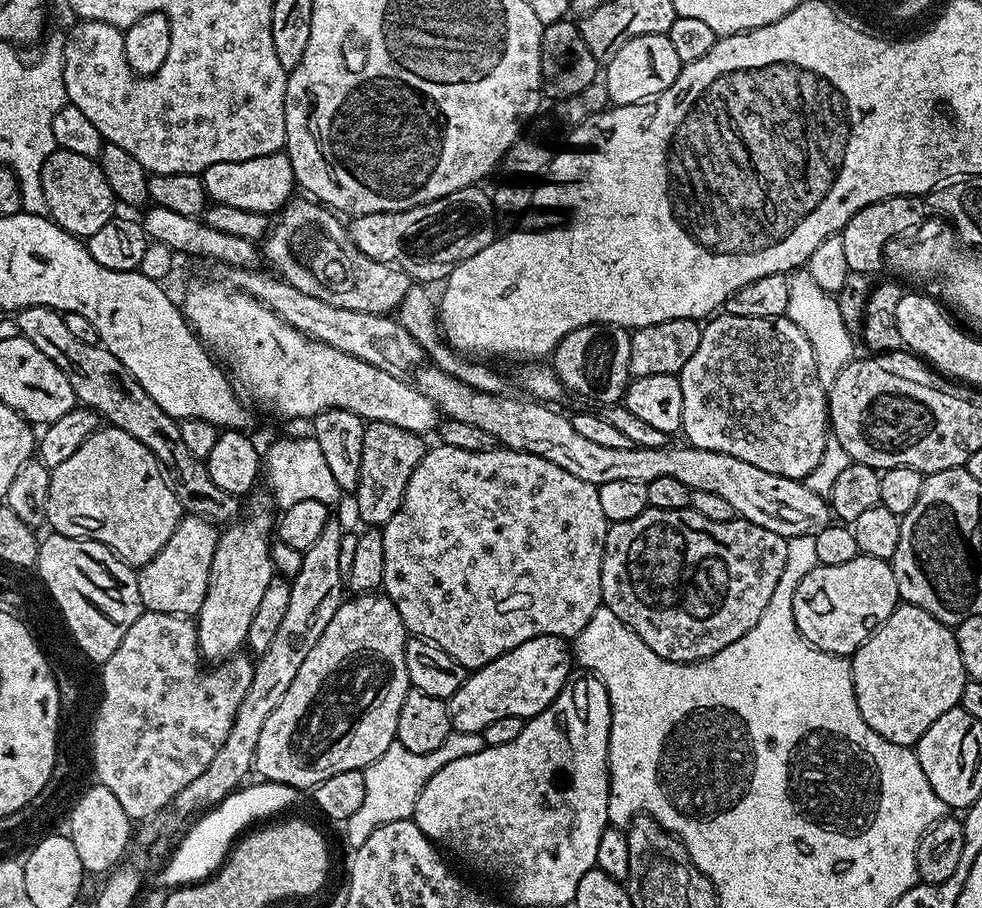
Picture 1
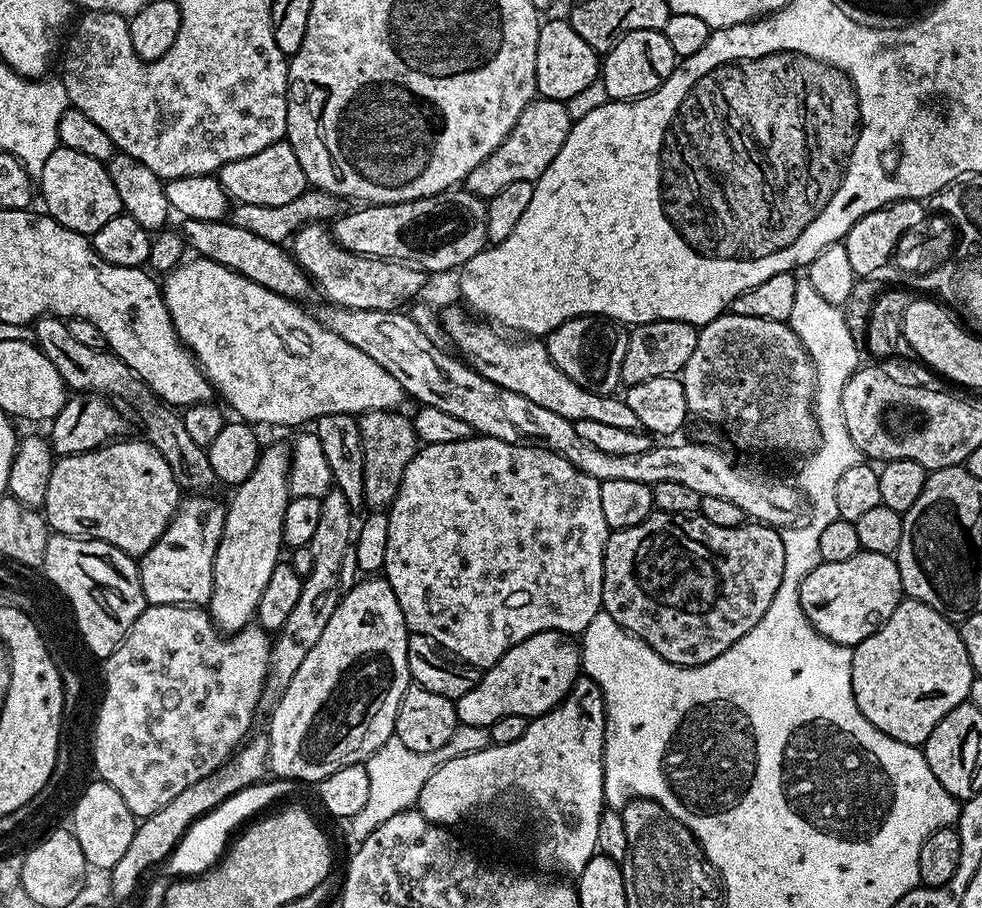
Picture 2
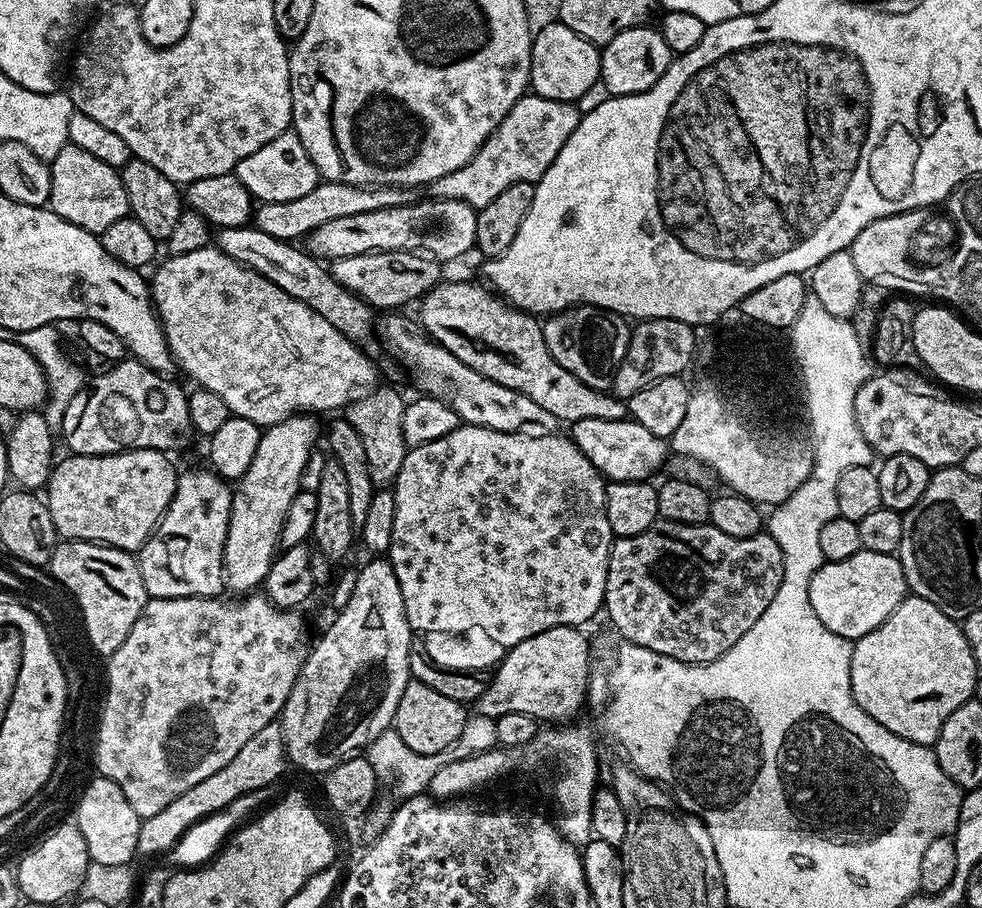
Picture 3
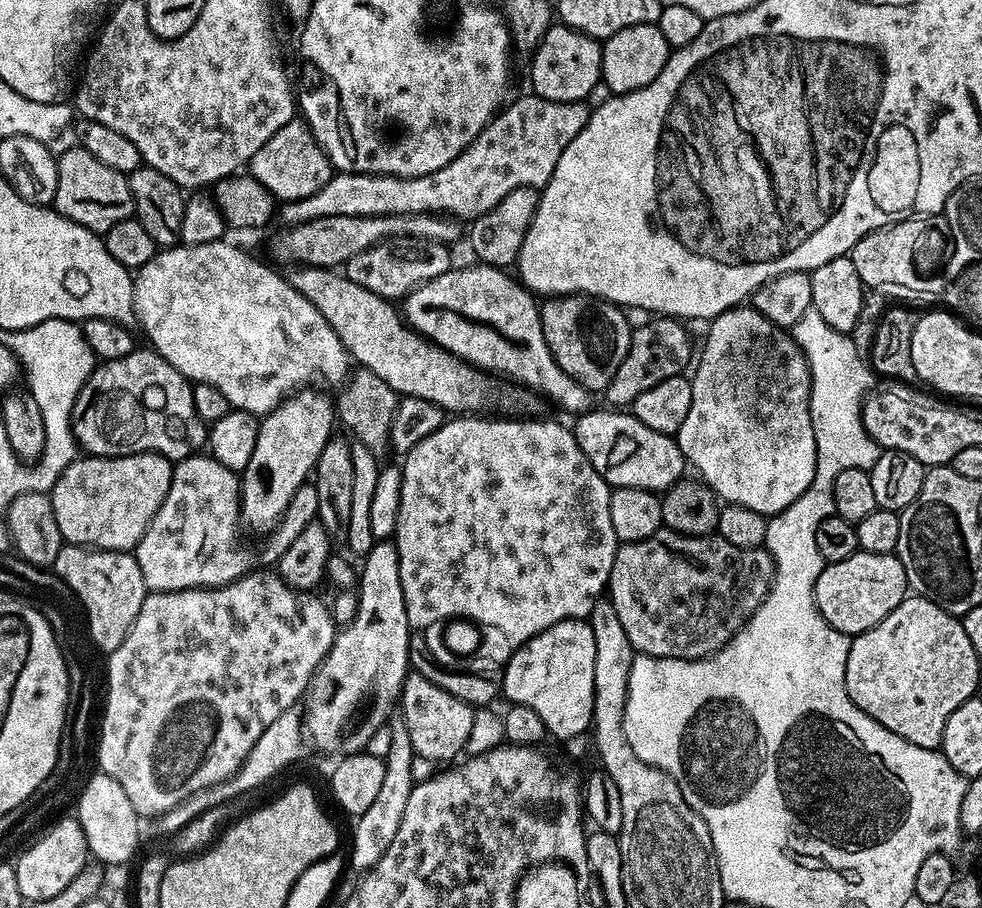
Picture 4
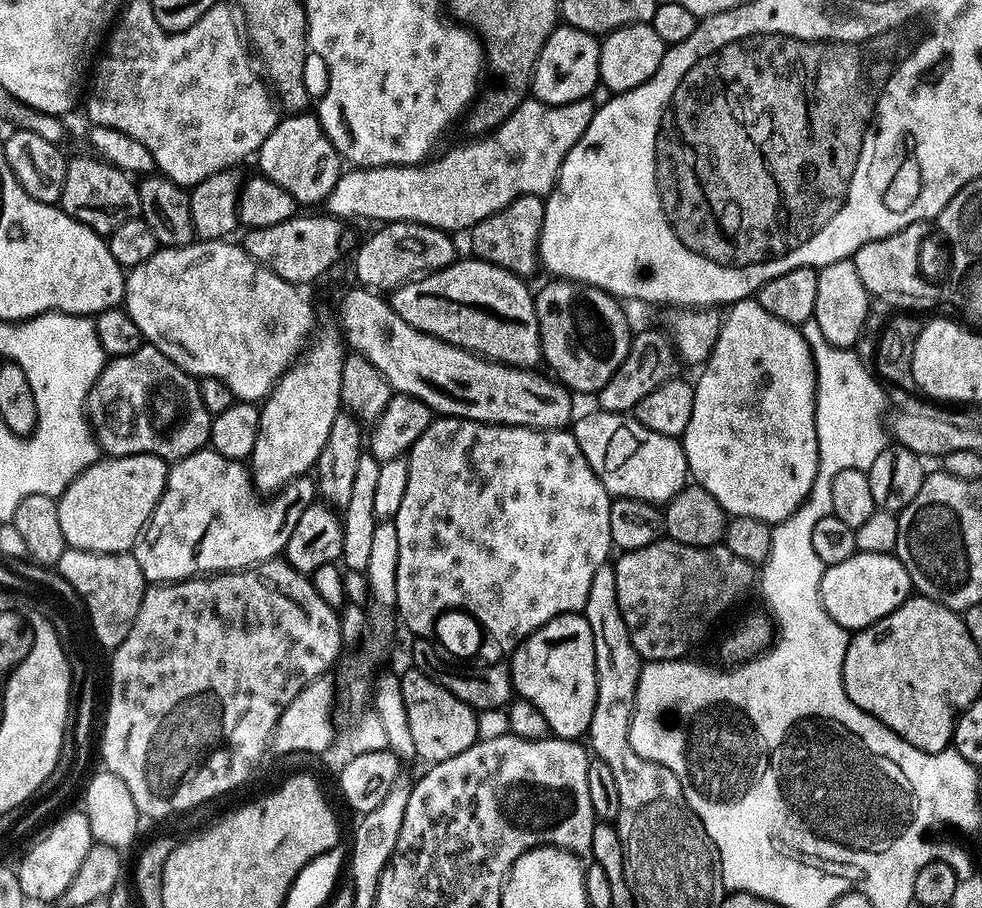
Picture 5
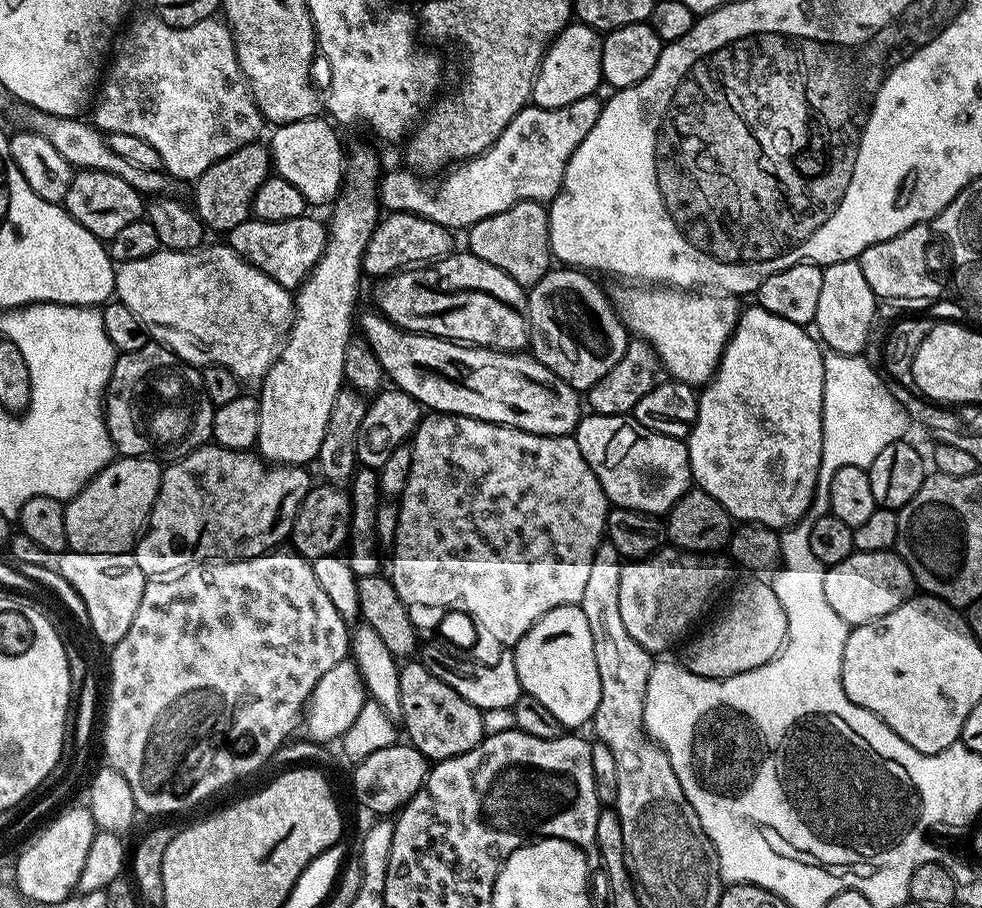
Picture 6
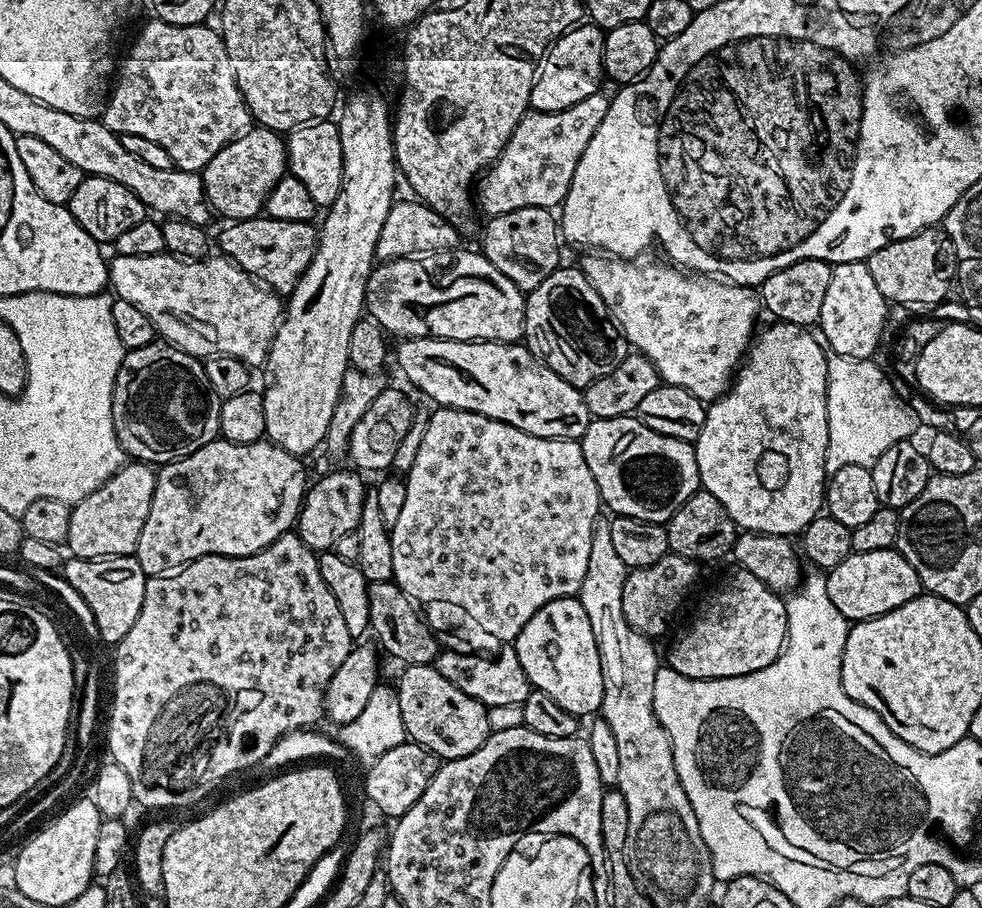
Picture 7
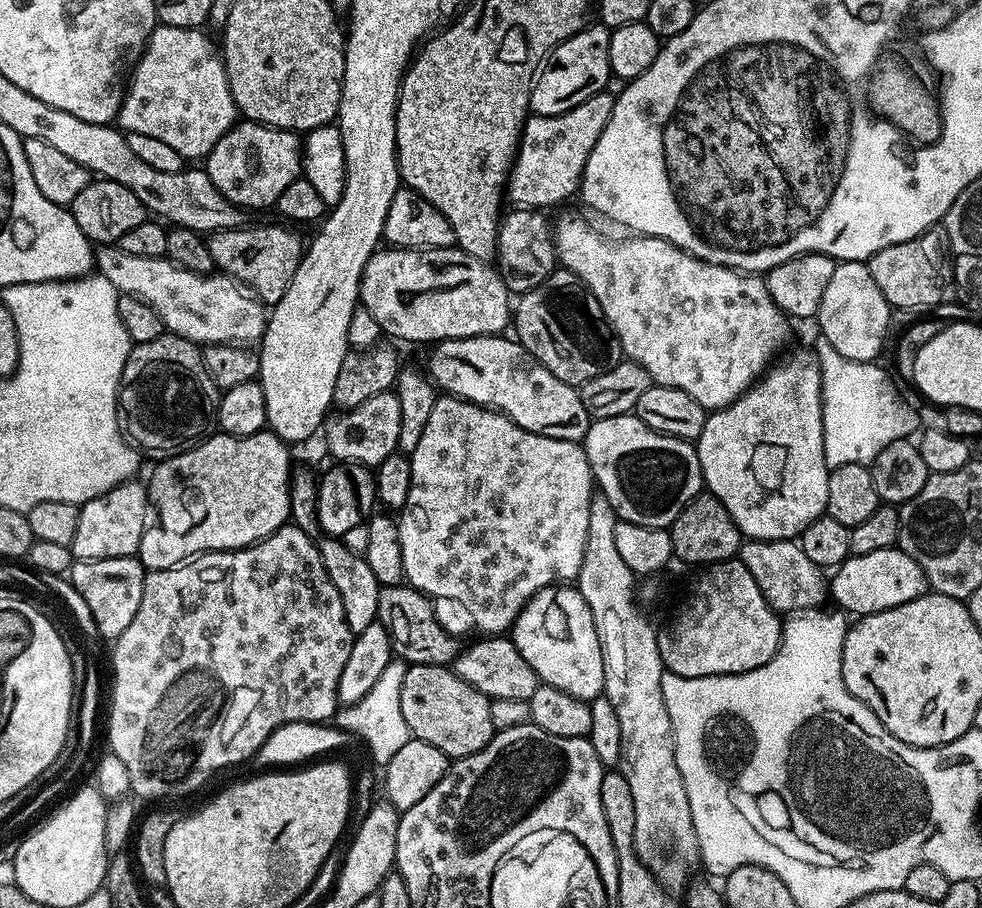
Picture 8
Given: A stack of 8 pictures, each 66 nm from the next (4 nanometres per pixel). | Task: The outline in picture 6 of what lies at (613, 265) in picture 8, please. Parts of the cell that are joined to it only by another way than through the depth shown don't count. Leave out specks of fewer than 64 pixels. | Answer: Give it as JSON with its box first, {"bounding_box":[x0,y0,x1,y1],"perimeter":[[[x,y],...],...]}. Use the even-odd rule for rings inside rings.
{"bounding_box":[610,286,742,386],"perimeter":[[[667,286],[620,287],[624,288],[611,289],[610,299],[629,333],[654,346],[671,379],[693,386],[707,384],[736,329],[742,311],[742,304],[736,301],[739,299],[732,294],[705,294]]]}

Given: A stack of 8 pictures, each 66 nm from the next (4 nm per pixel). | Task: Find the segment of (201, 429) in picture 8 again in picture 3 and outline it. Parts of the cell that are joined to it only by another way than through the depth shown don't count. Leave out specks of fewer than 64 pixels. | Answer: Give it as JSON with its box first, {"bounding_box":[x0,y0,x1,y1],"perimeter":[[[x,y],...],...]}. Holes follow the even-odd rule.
{"bounding_box":[58,358,194,456],"perimeter":[[[125,358],[115,361],[105,372],[89,379],[70,398],[70,406],[66,406],[66,414],[62,414],[62,422],[58,425],[62,444],[73,456],[105,456],[129,452],[135,448],[149,448],[165,454],[172,454],[175,448],[184,448],[188,439],[193,439],[194,433],[190,422],[190,406],[188,392],[180,389],[174,381],[163,372],[155,372],[135,358]]]}

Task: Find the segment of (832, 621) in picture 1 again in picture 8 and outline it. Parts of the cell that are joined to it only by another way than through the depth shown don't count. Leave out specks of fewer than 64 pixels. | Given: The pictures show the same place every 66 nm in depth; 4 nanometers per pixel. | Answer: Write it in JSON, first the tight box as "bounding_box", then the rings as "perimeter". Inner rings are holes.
{"bounding_box":[830,546,928,618],"perimeter":[[[898,546],[861,556],[849,555],[830,576],[830,596],[836,599],[835,607],[856,618],[902,606],[927,591],[928,579],[924,577],[922,566]]]}

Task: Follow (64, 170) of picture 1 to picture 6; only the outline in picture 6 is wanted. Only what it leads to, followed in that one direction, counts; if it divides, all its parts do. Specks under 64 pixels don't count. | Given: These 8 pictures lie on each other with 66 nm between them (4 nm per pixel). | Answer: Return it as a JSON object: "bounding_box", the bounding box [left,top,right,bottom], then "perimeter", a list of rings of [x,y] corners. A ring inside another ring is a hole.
{"bounding_box":[62,168,146,242],"perimeter":[[[93,168],[80,170],[73,175],[70,190],[66,190],[66,198],[62,207],[76,219],[79,224],[86,226],[90,234],[94,234],[105,242],[114,238],[118,230],[130,226],[130,222],[141,219],[146,212],[145,197],[130,182],[118,178],[109,172],[99,172]]]}

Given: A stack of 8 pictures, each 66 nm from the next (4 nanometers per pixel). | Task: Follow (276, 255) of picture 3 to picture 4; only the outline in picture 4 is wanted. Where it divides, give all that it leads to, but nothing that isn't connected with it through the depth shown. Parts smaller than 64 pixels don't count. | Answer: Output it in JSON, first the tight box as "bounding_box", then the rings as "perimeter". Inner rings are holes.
{"bounding_box":[286,266,493,414],"perimeter":[[[296,266],[291,271],[286,276],[288,284],[330,322],[330,330],[338,334],[338,342],[342,342],[359,367],[374,370],[374,374],[401,397],[413,396],[434,402],[434,406],[443,408],[445,413],[480,414],[485,411],[484,407],[492,400],[493,377],[459,360],[409,327],[393,301],[384,300],[366,290],[366,286],[358,286],[358,282],[350,282],[343,271],[334,268]]]}

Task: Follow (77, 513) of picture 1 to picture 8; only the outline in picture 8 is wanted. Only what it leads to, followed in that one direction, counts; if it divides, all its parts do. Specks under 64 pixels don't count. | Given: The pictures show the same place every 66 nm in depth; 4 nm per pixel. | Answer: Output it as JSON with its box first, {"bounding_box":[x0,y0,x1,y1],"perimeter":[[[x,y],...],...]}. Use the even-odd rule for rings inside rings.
{"bounding_box":[70,478,150,561],"perimeter":[[[133,478],[125,484],[115,484],[106,494],[79,505],[78,530],[70,546],[73,561],[122,558],[139,553],[142,534],[150,523],[150,509],[148,489],[138,481]]]}

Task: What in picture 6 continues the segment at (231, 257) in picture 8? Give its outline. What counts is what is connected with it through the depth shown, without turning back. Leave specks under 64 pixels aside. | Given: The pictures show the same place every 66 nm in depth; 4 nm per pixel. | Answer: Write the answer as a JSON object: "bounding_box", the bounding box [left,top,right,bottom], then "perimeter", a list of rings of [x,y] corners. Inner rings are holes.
{"bounding_box":[226,214,328,290],"perimeter":[[[312,214],[280,222],[249,218],[226,233],[229,248],[289,290],[299,289],[304,283],[312,267],[322,258],[327,241],[328,230],[325,221],[315,220]]]}

